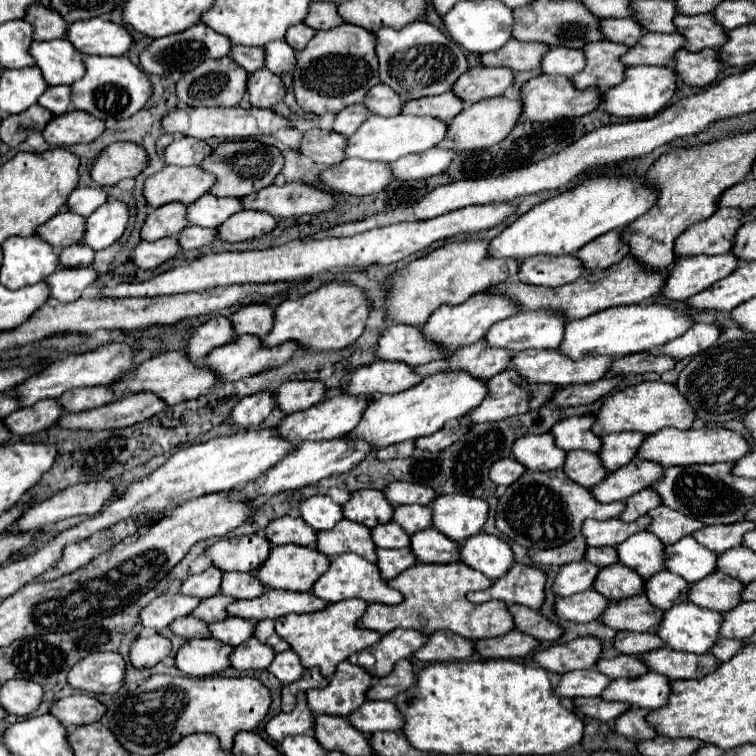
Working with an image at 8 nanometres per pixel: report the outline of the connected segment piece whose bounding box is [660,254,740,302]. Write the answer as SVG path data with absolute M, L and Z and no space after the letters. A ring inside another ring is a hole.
M732 254L720 256L692 256L680 258L674 262L668 272L668 280L660 290L660 296L670 302L682 302L688 296L694 296L706 288L710 288L720 278L726 278L730 272L738 268L740 260Z

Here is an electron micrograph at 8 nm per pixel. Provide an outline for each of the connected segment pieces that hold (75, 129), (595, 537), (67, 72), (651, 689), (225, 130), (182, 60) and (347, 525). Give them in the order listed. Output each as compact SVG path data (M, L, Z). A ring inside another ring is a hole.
M70 110L66 114L54 116L44 128L42 136L48 144L70 146L78 142L92 142L106 130L104 120L88 116L80 110Z
M640 516L636 522L622 520L586 520L582 526L582 534L588 546L618 546L628 536L638 534L650 526L650 516Z
M68 38L52 42L32 42L30 54L42 70L50 86L74 84L84 76L84 54L80 54Z
M648 672L640 678L618 678L612 680L612 684L602 694L604 700L616 700L616 702L628 702L630 706L656 710L668 704L670 696L670 678L664 678L662 674Z
M174 108L164 118L164 130L168 134L182 132L184 136L194 136L198 140L210 140L210 138L226 138L226 140L244 140L244 138L258 138L258 136L270 136L278 132L280 128L290 128L290 120L276 114L274 110L262 110L262 108ZM226 134L246 134L246 136L226 136Z
M194 24L192 28L176 34L176 36L166 36L160 40L154 40L142 54L140 54L140 66L142 70L146 70L148 74L170 74L174 70L182 70L182 72L190 72L192 68L196 68L198 64L202 64L208 58L224 58L230 54L232 42L226 36L220 36L218 32L212 32L212 28L208 28L206 24Z
M340 520L332 530L318 532L316 548L326 556L356 552L364 556L368 562L376 562L376 546L372 542L372 530L352 520Z

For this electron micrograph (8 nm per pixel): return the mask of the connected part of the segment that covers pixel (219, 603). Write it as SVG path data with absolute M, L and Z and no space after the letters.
M216 594L212 598L204 598L200 602L200 606L192 612L192 616L196 618L202 618L206 622L220 622L224 618L228 618L228 604L232 604L236 598L232 596L224 596L224 594Z

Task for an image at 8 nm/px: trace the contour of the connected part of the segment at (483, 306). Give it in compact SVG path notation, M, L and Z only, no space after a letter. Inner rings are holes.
M476 294L472 298L468 298L466 302L458 304L458 306L440 306L430 318L428 322L422 326L422 334L428 342L434 342L440 348L446 348L448 352L456 352L458 348L464 348L468 344L478 342L480 338L484 338L484 334L488 332L488 328L512 314L516 314L518 308L516 304L512 304L512 300L504 298L504 296L492 296L492 294Z

